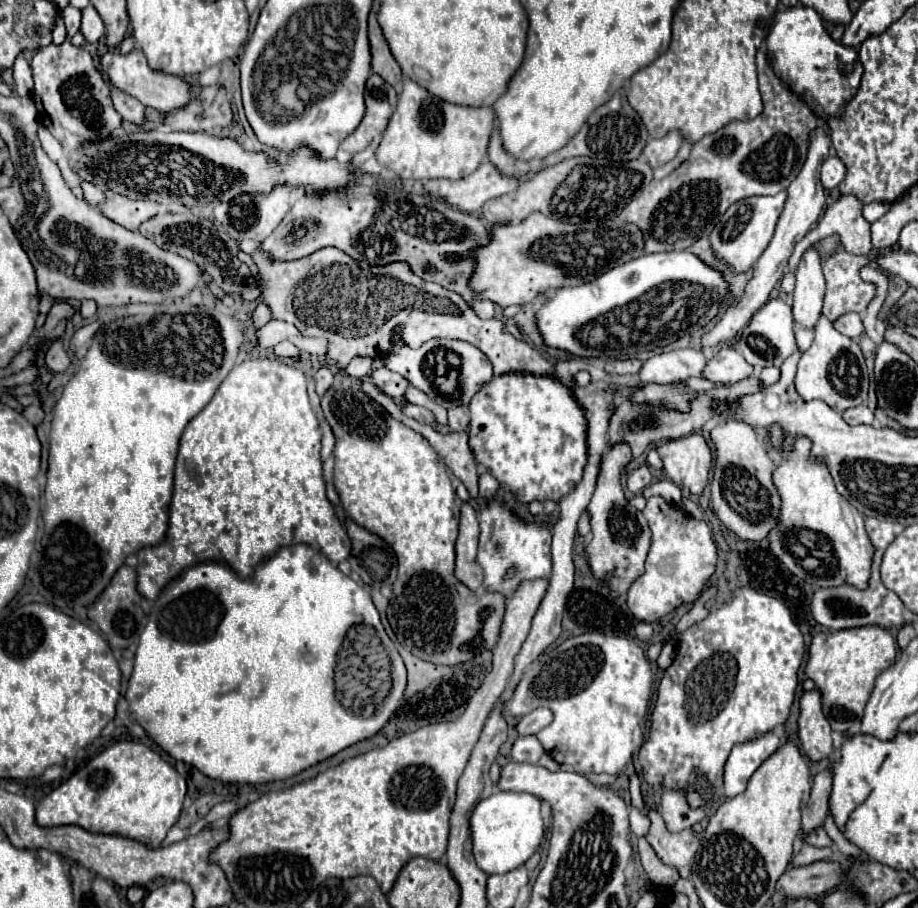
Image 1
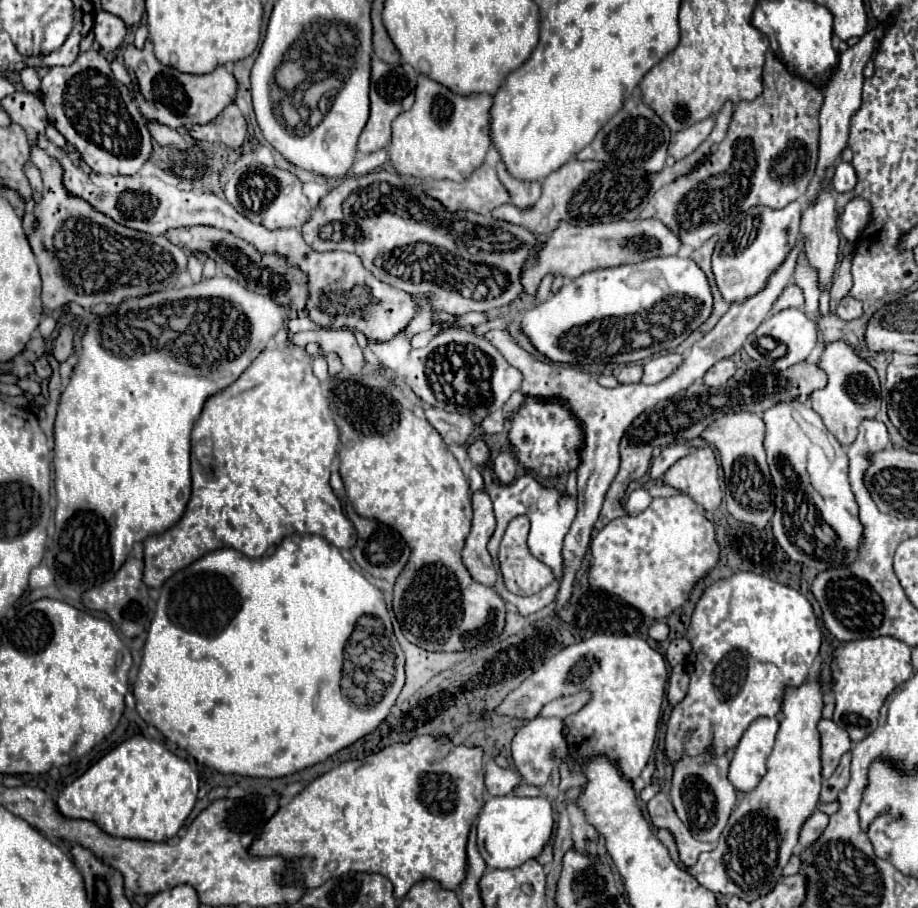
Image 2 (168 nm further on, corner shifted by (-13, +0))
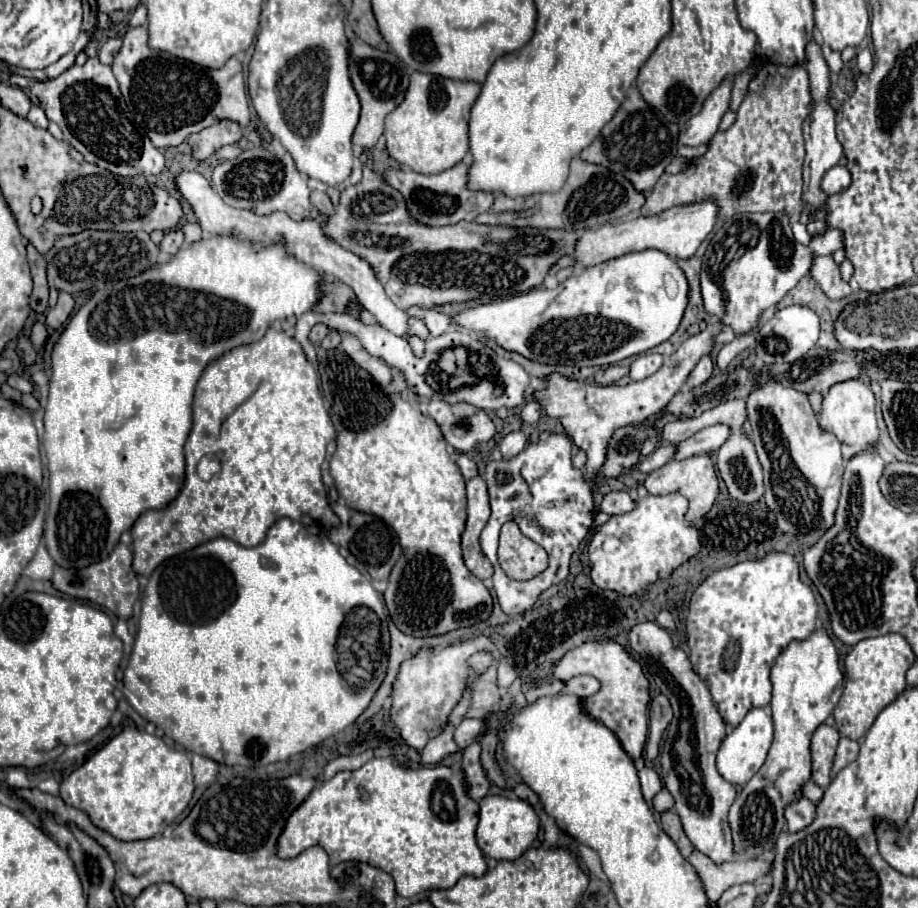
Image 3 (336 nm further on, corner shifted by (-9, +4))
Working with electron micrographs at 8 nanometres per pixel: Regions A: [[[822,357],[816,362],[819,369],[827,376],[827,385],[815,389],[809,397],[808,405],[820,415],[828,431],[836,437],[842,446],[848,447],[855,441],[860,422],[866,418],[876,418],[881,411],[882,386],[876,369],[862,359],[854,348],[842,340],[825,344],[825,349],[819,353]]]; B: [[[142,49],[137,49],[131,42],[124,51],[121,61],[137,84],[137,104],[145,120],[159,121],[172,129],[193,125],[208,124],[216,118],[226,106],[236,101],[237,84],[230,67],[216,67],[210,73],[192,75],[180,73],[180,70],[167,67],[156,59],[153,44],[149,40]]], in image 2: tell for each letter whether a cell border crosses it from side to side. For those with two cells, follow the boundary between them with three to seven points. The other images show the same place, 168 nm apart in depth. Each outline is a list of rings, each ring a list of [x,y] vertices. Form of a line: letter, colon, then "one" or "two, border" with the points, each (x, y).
A: one
B: one

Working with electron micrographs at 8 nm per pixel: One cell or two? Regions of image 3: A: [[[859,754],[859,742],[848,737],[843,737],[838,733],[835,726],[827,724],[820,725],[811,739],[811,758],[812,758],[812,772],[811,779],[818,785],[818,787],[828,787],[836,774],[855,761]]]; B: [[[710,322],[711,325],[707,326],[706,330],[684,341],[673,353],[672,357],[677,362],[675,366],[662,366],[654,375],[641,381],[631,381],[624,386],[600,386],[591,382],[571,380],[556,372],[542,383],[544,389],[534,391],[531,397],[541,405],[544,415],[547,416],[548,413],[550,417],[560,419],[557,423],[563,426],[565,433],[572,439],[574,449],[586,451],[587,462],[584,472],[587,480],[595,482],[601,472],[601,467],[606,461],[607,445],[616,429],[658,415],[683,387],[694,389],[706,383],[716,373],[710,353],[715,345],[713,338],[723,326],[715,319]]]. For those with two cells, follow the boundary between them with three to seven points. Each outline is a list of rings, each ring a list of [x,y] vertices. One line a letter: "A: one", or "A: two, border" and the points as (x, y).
A: two, border (840, 735), (831, 766), (830, 776), (832, 778)
B: two, border (709, 355), (704, 354), (697, 361), (685, 378), (685, 386)

